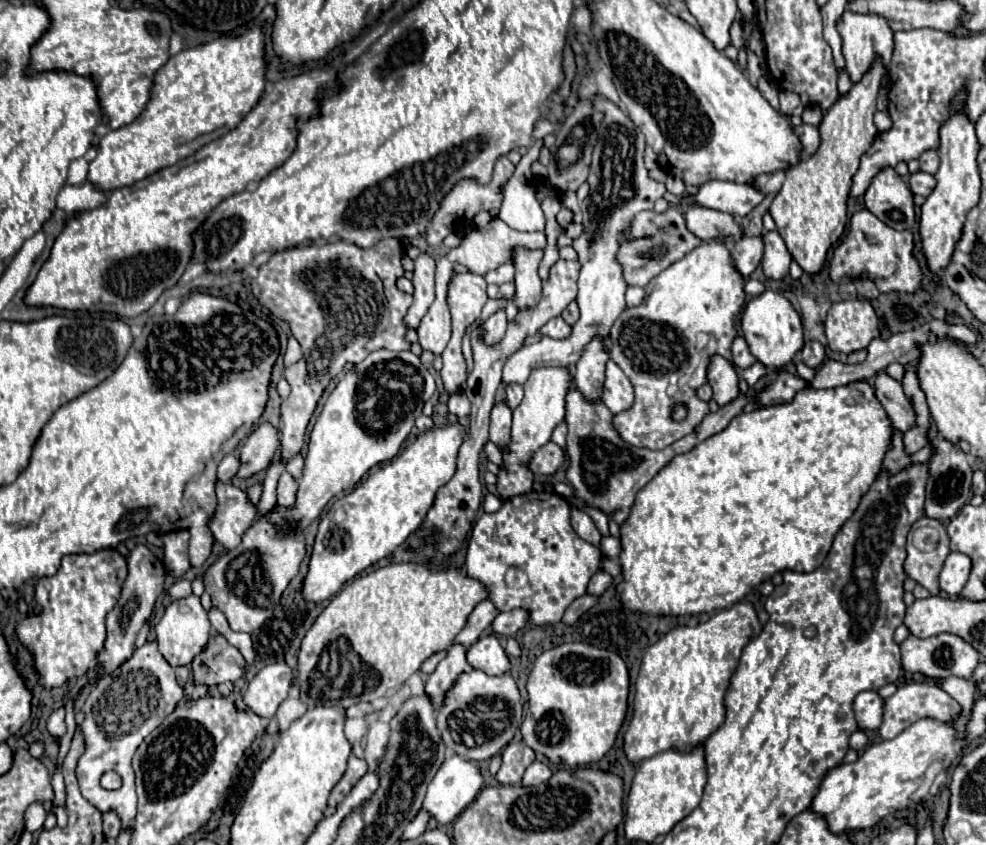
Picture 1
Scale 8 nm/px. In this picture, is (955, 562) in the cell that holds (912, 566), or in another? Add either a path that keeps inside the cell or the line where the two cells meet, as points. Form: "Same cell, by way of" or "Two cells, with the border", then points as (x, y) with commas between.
Two cells, with the border (942, 593), (941, 589), (939, 588), (940, 571), (941, 568), (944, 566), (944, 561), (946, 560), (946, 557), (948, 557), (951, 551)

